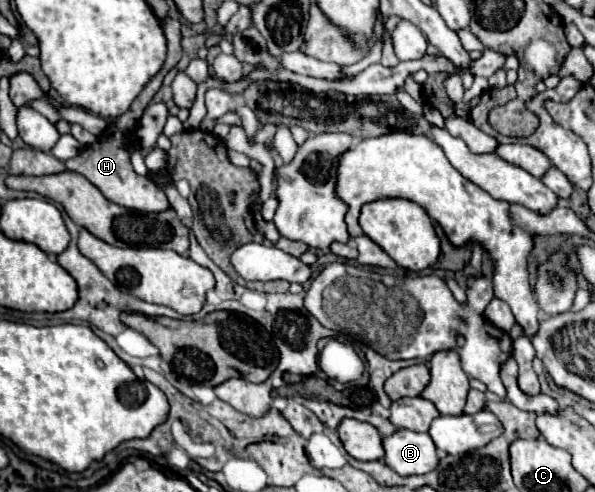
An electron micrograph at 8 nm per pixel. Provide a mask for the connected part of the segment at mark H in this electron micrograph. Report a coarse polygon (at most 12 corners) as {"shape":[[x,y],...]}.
{"shape":[[164,18],[162,70],[90,148],[66,160],[110,202],[140,212],[170,208],[150,176],[138,176],[126,136],[180,60],[180,22]]}

